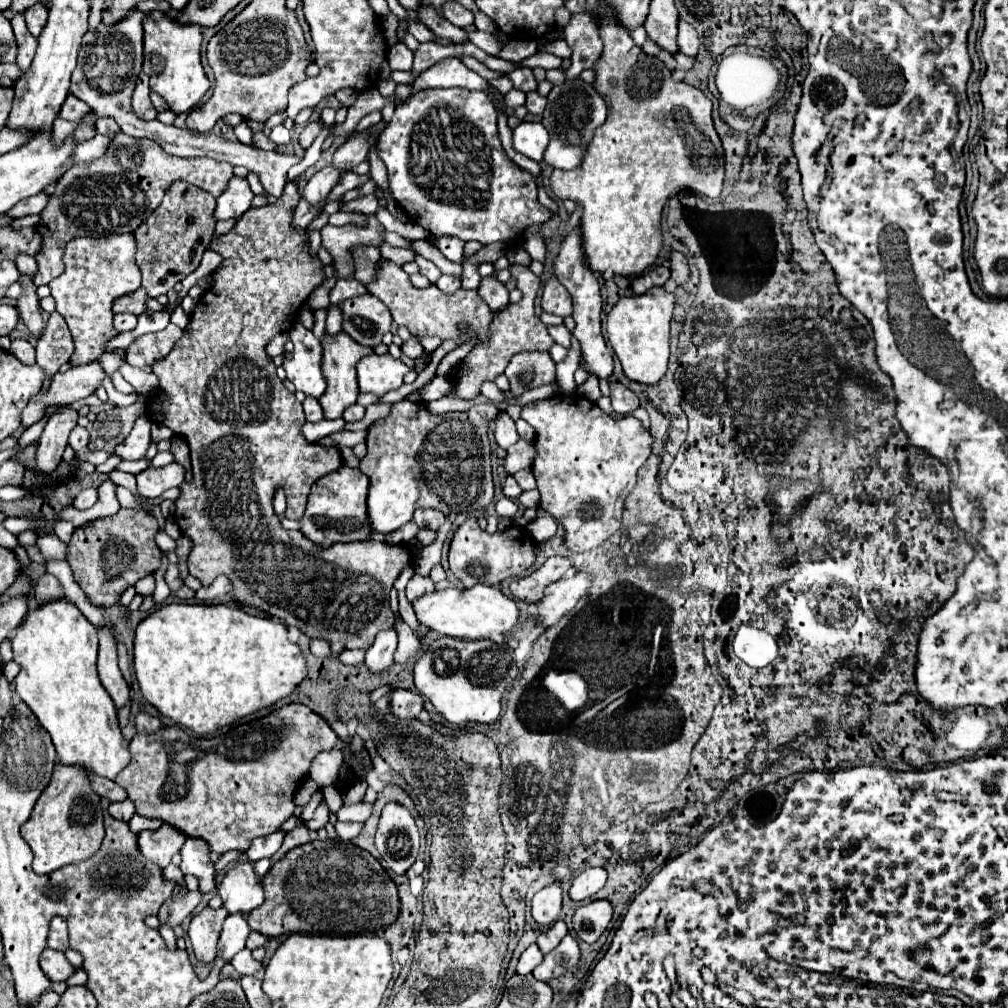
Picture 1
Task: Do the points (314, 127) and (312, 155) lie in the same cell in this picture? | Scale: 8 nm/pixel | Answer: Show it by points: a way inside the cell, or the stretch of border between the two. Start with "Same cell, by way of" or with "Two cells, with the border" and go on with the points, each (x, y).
Two cells, with the border (306, 149), (308, 149), (314, 143), (314, 140), (321, 134), (321, 131), (328, 130)

